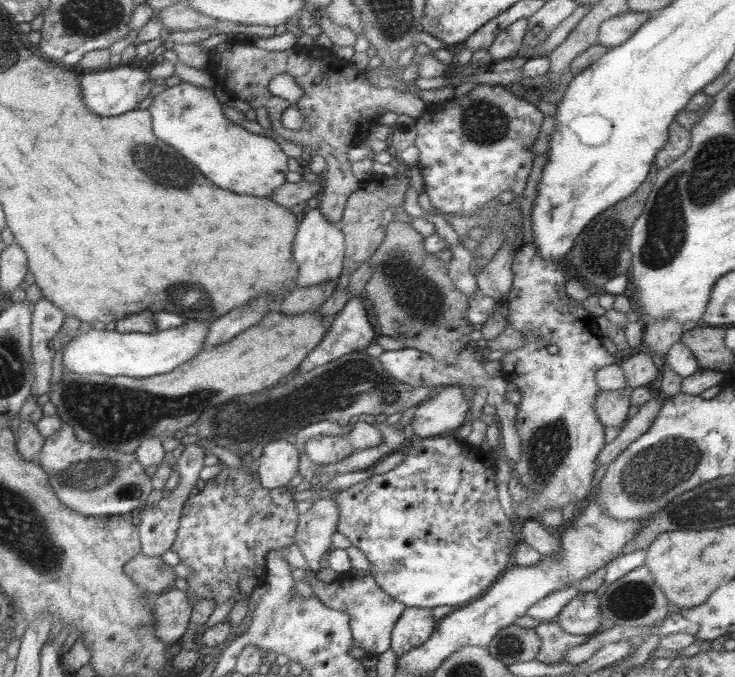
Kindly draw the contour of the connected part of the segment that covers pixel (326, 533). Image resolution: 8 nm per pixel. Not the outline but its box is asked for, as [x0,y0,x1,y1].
[293,497,338,572]

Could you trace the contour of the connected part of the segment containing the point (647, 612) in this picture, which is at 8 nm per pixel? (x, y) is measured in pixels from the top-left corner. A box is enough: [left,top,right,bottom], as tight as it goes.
[599,565,669,626]

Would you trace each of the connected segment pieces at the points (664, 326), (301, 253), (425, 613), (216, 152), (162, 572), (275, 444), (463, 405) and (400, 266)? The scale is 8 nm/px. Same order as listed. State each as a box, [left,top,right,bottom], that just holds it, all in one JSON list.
[[643,318,681,360],[291,207,344,288],[390,608,437,657],[147,81,288,198],[123,552,174,596],[258,440,298,489],[410,385,469,439],[363,222,473,364]]

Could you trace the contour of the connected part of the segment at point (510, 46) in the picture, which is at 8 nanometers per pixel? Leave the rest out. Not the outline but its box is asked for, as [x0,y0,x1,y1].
[487,19,527,62]

